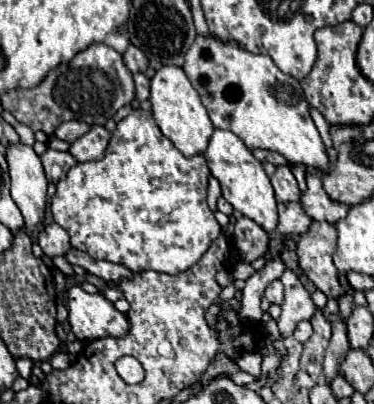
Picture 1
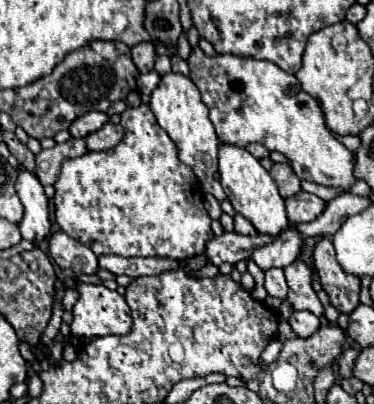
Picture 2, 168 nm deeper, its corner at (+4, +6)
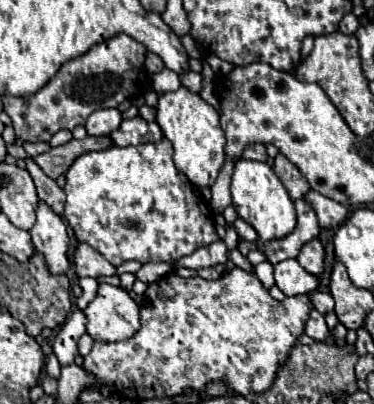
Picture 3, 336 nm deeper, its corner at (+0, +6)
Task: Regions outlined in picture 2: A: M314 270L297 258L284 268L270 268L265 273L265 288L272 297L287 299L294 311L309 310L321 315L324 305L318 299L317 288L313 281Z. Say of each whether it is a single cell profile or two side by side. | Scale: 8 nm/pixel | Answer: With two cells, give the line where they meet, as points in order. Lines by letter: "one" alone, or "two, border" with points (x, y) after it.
A: two, border (283, 268), (288, 288), (287, 298)

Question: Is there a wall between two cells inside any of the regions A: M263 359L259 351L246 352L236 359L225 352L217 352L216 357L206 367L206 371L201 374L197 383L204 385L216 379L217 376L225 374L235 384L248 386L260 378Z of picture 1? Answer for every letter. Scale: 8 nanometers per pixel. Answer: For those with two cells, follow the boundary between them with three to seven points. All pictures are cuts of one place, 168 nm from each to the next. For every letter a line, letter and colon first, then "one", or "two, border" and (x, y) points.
A: two, border (235, 359), (235, 363), (255, 379)

